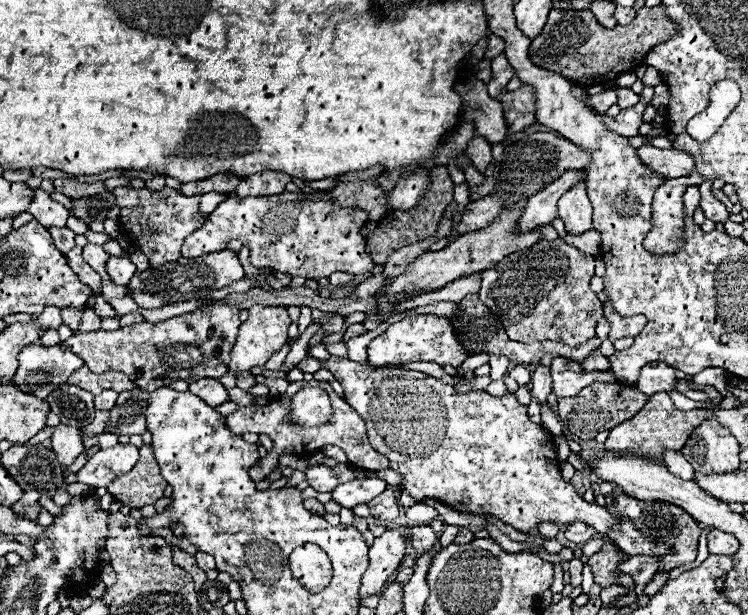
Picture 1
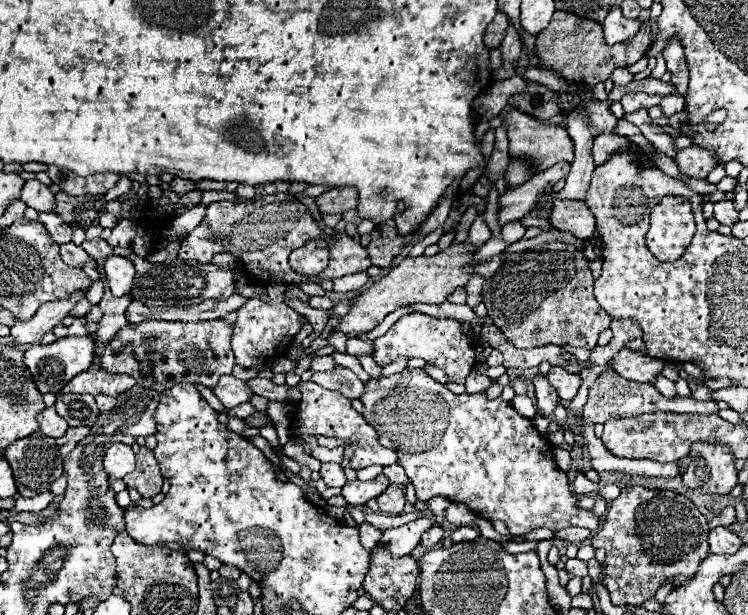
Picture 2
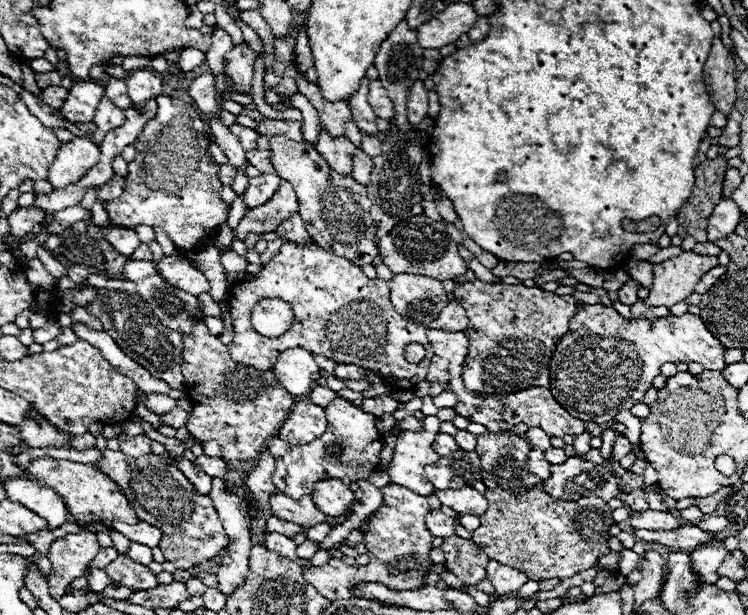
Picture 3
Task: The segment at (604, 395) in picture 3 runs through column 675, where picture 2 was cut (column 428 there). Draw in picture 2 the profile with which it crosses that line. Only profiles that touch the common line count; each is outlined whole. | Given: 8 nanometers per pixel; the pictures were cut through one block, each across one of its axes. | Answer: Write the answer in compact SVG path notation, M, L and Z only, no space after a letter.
M418 312L402 316L384 336L376 338L374 342L374 360L380 366L388 366L396 358L414 358L414 356L420 356L428 364L442 368L448 380L456 384L464 384L470 370L476 366L474 340L464 334L460 322L450 320L450 318L440 320L440 318L432 318Z

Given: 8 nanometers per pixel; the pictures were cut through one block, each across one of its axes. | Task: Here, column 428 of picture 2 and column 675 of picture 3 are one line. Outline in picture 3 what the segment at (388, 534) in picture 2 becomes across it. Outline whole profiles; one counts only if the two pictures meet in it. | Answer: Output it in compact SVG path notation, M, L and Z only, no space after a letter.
M648 508L644 512L632 512L630 514L630 526L636 530L656 530L656 528L674 530L674 528L680 528L680 522L676 516L672 516L668 512Z

